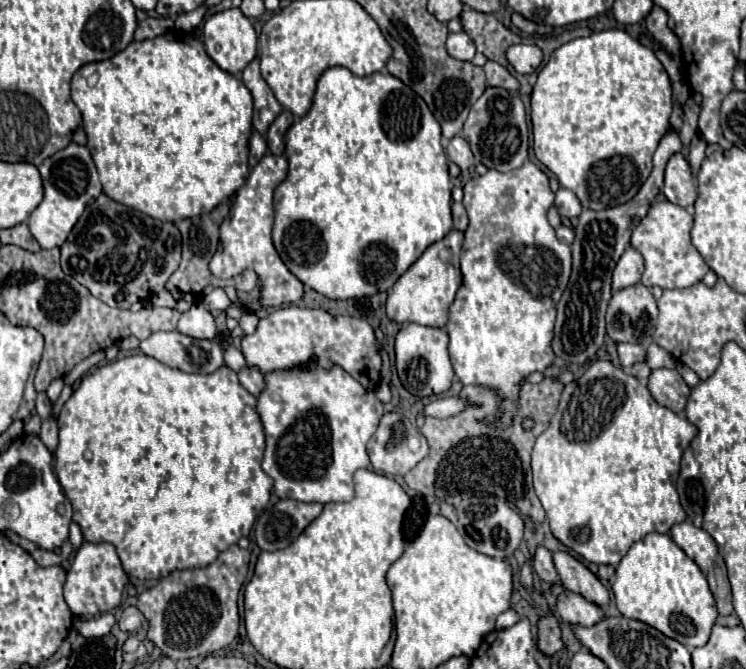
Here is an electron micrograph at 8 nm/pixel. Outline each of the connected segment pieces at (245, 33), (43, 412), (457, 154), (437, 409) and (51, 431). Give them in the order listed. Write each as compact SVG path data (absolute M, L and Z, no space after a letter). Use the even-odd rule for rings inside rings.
M228 8L228 10L216 12L216 14L206 18L206 22L204 22L204 46L206 46L208 56L222 70L236 74L236 72L244 70L256 58L256 32L240 8Z
M45 392L38 393L35 403L35 409L38 416L40 416L40 418L42 419L42 422L44 422L44 420L46 420L46 418L50 416L52 405Z
M454 136L454 138L450 140L450 144L448 144L448 148L446 148L446 154L448 154L448 158L450 158L454 164L458 164L462 170L468 170L468 168L474 166L474 156L472 156L472 152L470 152L470 148L468 148L468 142L466 142L462 136Z
M450 396L450 398L440 398L424 406L422 414L424 416L434 416L434 418L450 418L460 412L464 412L470 406L470 402L462 396Z
M48 418L48 420L42 424L40 440L44 442L44 446L46 446L46 448L52 452L52 456L54 456L56 444L58 444L58 426L56 426L56 422L54 422L52 418Z

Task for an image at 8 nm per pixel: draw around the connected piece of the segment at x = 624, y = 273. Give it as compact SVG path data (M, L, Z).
M628 246L612 272L612 292L638 284L642 272L644 272L644 258L632 246Z

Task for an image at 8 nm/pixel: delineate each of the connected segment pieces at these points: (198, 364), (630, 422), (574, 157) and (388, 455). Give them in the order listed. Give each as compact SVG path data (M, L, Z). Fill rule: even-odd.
M154 332L142 340L140 350L162 364L182 370L210 374L216 372L222 364L222 348L214 340L196 340L180 332Z
M608 360L594 362L578 380L564 386L556 414L532 450L534 490L540 498L552 534L584 560L616 566L628 548L650 532L666 534L686 514L678 502L676 476L682 452L696 436L696 426L684 416L660 406L638 378L614 368Z
M604 30L598 34L590 34L586 38L574 38L552 52L548 64L540 70L536 86L532 90L532 126L536 126L534 152L536 152L536 158L558 178L558 182L578 196L578 200L584 208L604 210L604 208L620 206L620 204L632 200L632 196L636 196L636 192L640 190L644 180L650 176L652 154L654 154L660 138L666 134L670 114L672 114L672 86L670 86L670 78L668 78L662 62L656 58L654 50L642 46L638 40L634 40L630 34L626 34L622 30Z
M390 412L390 414L382 416L378 430L370 438L366 450L370 456L370 464L375 471L388 477L394 477L396 475L404 476L406 472L410 472L428 454L428 444L424 440L424 436L418 432L416 424L412 424L404 414Z

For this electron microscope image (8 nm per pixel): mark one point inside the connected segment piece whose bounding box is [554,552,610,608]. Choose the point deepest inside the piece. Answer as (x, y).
(575, 576)

